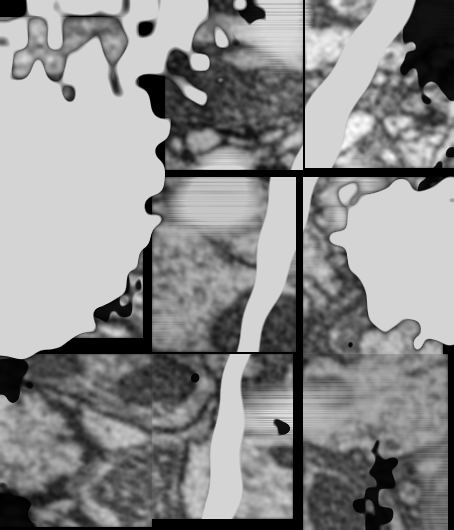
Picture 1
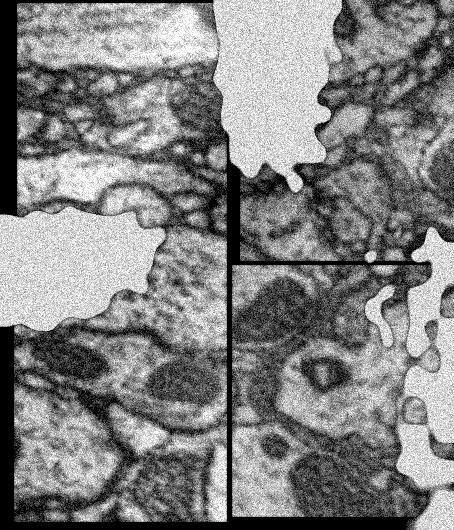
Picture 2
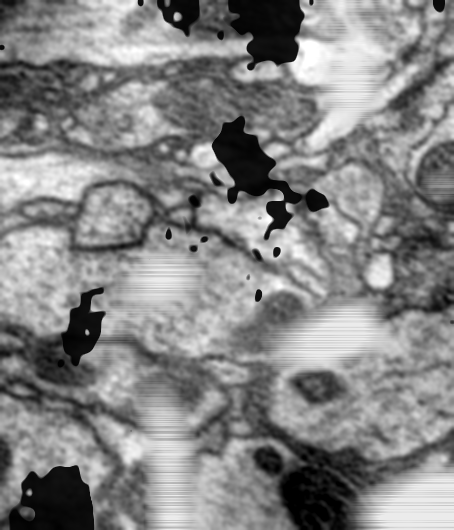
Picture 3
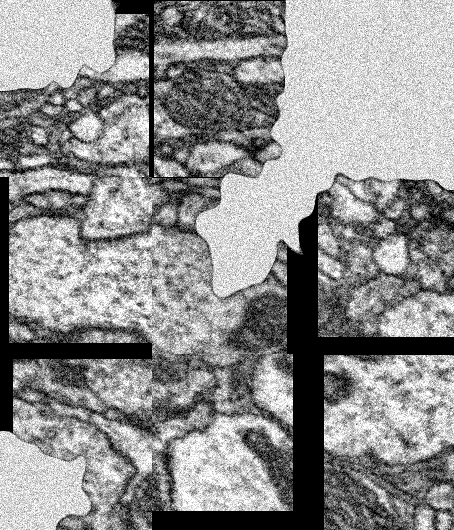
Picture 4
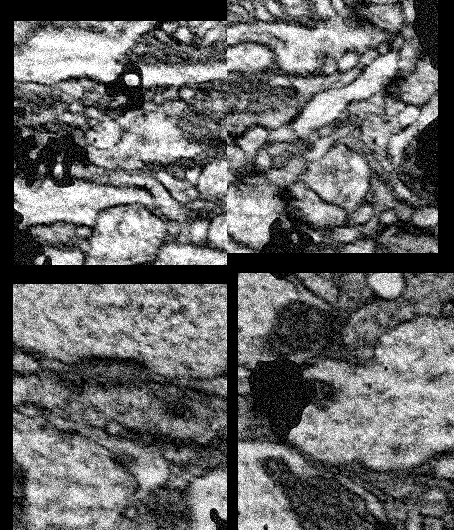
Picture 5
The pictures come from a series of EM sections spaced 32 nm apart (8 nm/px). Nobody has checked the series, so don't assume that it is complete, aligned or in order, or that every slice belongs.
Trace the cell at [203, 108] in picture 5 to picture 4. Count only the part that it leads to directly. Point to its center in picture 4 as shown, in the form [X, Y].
[137, 128]

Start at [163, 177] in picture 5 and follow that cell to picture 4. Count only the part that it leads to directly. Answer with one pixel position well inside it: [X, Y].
[170, 171]

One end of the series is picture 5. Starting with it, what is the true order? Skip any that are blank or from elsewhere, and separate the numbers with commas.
5, 4, 3, 2, 1

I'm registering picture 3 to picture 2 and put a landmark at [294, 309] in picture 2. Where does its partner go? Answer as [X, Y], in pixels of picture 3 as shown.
[290, 322]

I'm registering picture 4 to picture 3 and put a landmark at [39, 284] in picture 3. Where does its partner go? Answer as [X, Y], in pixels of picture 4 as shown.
[47, 273]

